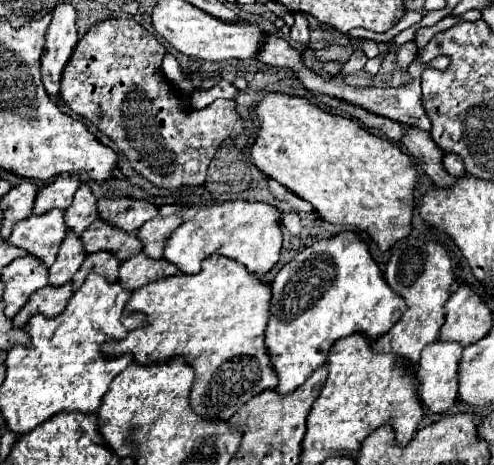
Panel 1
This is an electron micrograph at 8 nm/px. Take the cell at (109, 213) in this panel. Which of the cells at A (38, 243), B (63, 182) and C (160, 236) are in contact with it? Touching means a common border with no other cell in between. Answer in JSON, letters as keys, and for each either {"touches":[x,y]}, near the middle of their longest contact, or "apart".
{"A":"apart","B":"apart","C":{"touches":[145,222]}}

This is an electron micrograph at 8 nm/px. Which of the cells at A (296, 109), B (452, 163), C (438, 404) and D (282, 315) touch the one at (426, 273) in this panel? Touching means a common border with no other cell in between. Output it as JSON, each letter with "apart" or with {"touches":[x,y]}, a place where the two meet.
{"A":{"touches":[400,239]},"B":"apart","C":{"touches":[423,349]},"D":{"touches":[396,293]}}

